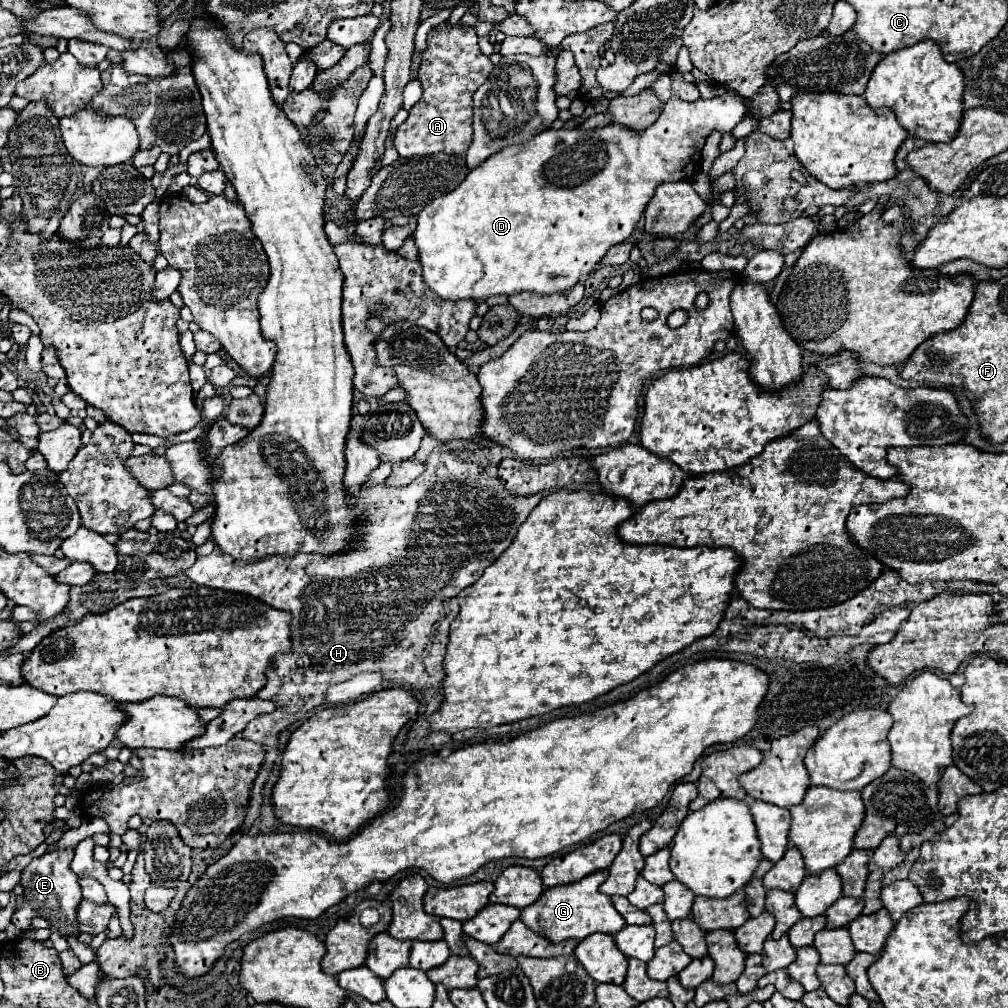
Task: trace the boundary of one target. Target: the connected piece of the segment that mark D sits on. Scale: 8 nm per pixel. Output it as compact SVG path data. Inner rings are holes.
M720 95L720 97L712 97L712 99L698 99L696 103L686 103L678 97L672 97L658 121L654 125L650 125L646 131L642 133L634 133L626 127L620 125L606 125L606 127L598 127L592 131L580 131L580 129L546 129L542 133L538 133L536 137L532 137L526 145L512 145L510 149L502 149L498 151L494 157L488 157L482 165L478 165L476 169L472 169L466 179L450 193L430 201L420 213L418 213L418 221L416 221L416 231L412 235L416 249L418 249L418 261L422 265L422 279L424 283L430 287L430 291L440 297L440 299L472 299L472 301L484 301L486 297L492 295L516 295L522 291L530 291L536 295L552 295L552 293L560 293L560 291L570 291L576 283L580 283L584 277L588 277L602 261L602 257L608 253L610 247L624 243L638 219L644 213L644 207L648 205L650 197L654 195L656 185L664 183L664 181L680 181L680 179L688 179L692 177L692 173L700 167L700 153L704 147L706 137L712 133L712 129L718 131L732 131L744 117L746 109L742 105L742 101L734 95Z

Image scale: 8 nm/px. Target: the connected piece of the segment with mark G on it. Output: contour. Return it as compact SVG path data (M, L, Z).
M600 869L592 875L586 875L578 883L546 889L542 893L542 897L538 901L534 901L534 905L528 905L526 909L522 909L522 915L520 915L522 923L552 943L560 943L566 939L580 941L596 931L608 933L608 935L618 933L626 925L626 921L620 913L616 913L612 899L598 891L602 881L606 881L606 873L608 873L608 869L604 869L604 871Z

